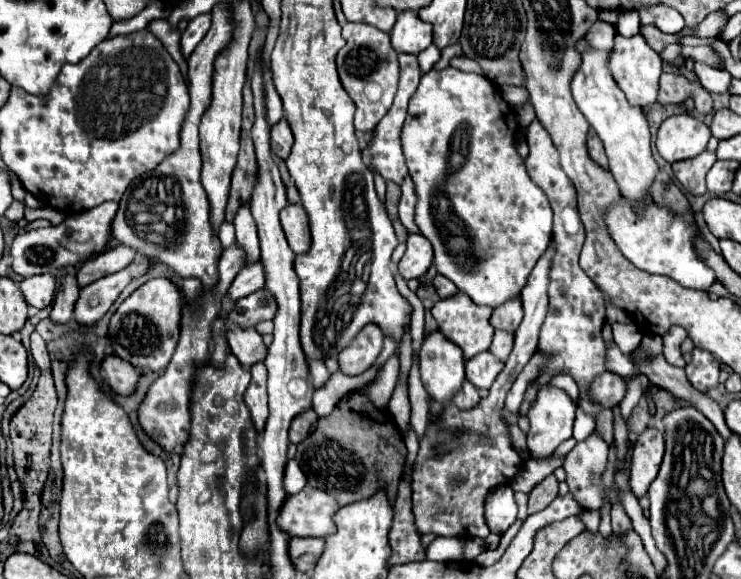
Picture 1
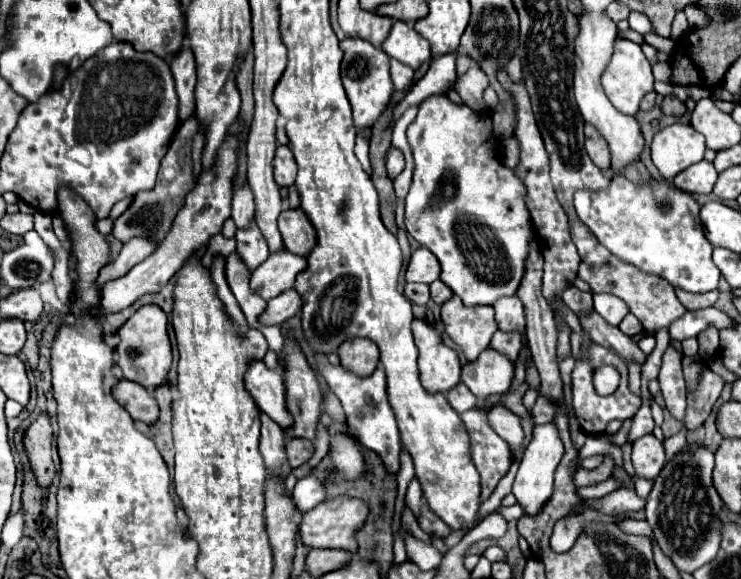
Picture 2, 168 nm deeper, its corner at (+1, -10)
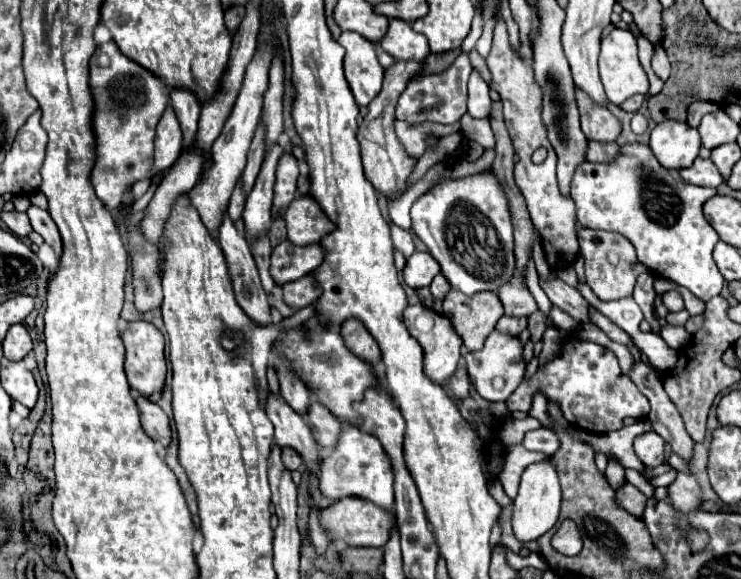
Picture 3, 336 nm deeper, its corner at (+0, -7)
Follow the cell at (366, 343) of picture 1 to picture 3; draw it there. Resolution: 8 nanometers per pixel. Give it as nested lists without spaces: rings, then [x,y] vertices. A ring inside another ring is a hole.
[[[347,319],[341,325],[341,333],[343,333],[343,341],[347,341],[347,347],[357,357],[363,357],[363,361],[367,361],[369,365],[377,365],[381,361],[379,345],[357,319]]]

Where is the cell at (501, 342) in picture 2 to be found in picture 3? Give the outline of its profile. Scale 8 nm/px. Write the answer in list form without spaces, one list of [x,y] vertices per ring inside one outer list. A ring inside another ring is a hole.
[[[503,315],[503,317],[497,321],[497,327],[495,327],[495,329],[497,329],[499,333],[511,333],[513,337],[517,337],[525,327],[527,327],[527,319],[525,319],[525,317],[519,317],[519,319],[517,319],[517,317],[505,317],[505,315]]]

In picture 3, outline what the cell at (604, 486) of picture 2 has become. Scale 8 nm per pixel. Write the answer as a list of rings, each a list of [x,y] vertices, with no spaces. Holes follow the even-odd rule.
[[[672,468],[671,471],[665,472],[657,477],[653,477],[652,479],[648,480],[648,482],[654,487],[667,487],[676,479],[676,474],[676,470]]]

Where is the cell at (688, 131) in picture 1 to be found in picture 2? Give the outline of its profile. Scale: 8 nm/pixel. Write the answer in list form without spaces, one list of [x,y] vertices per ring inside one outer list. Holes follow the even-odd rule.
[[[676,122],[662,128],[652,144],[652,162],[666,180],[672,180],[678,172],[700,162],[704,158],[704,136],[694,132],[690,124]]]

